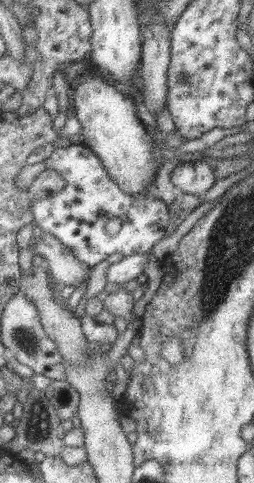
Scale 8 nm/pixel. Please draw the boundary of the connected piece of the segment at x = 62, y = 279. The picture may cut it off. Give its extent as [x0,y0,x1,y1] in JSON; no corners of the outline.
[35,232,93,288]

